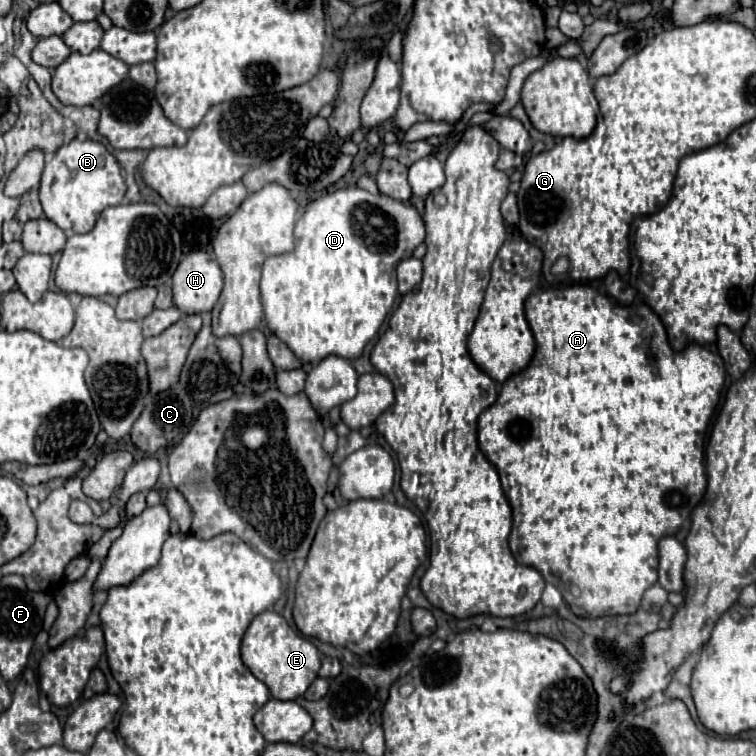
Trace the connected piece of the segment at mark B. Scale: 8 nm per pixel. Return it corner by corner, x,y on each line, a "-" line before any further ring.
73,139
69,145
63,145
59,151
55,151
53,157
45,163
39,199
47,219
51,219
63,231
91,231
101,211
105,207
119,205
123,197
125,181
121,175
121,165
99,141

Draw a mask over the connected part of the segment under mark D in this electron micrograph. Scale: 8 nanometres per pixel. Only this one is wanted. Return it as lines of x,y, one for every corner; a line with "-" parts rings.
347,187
347,189
337,189
333,193
327,193
323,197
319,197
317,201
309,203
305,213
301,215
301,219
295,225
295,249
283,255
275,255
265,259
263,263
263,277
261,277
261,303
265,309
265,319
267,319
267,327
305,363
319,363
321,359
325,359
327,355
339,355
345,359
357,359
361,357
365,345
377,335
385,315
391,311
395,297
397,297
397,279
395,279
395,267
399,265
399,261
409,259
413,255
413,249
425,241
425,221
423,215
409,203
403,201
395,201
387,195
371,195
369,191
363,191
359,187

